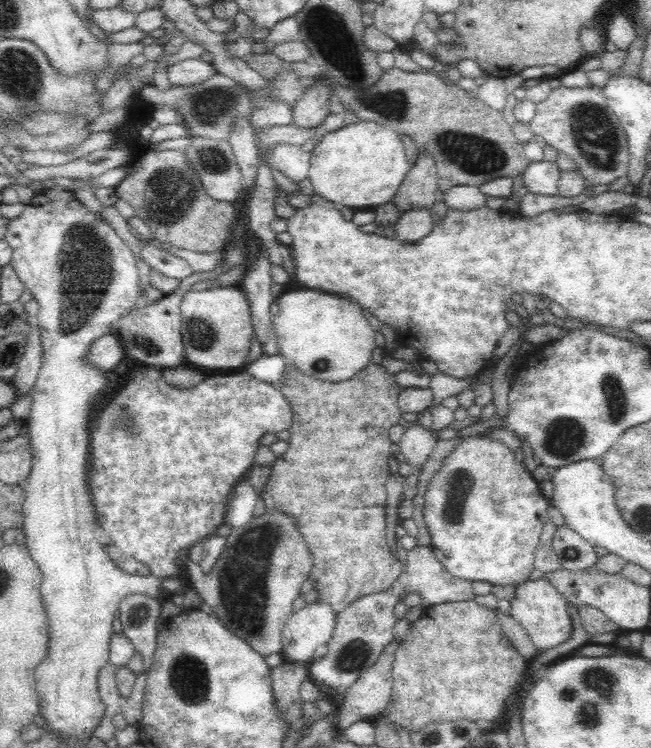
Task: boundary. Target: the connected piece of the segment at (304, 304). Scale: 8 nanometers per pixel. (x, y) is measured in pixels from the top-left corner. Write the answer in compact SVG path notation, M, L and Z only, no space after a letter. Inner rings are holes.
M320 289L282 293L277 298L277 303L279 310L271 317L271 322L279 345L279 355L290 361L302 374L338 383L342 380L351 380L372 362L372 352L376 347L375 331L363 316L357 303Z

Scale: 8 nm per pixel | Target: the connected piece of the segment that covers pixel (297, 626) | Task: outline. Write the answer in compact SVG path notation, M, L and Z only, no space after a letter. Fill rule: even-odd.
M320 601L293 613L282 630L283 658L292 662L314 660L316 648L330 640L336 618L330 604Z

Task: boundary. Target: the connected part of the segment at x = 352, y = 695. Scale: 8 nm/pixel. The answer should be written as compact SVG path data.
M390 641L390 644L385 646L382 654L380 654L378 662L368 668L368 670L362 672L352 683L351 687L346 688L344 698L342 698L342 704L340 704L339 709L335 710L334 718L338 722L338 726L335 729L336 732L344 732L345 728L348 728L351 724L359 720L376 719L388 708L393 687L392 663L394 662L394 656L398 646L400 646L400 641Z

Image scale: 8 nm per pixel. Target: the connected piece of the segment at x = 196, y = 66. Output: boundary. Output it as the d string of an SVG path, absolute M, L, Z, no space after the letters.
M199 57L179 61L167 68L167 78L171 85L176 86L192 86L216 73L212 63L204 62Z

